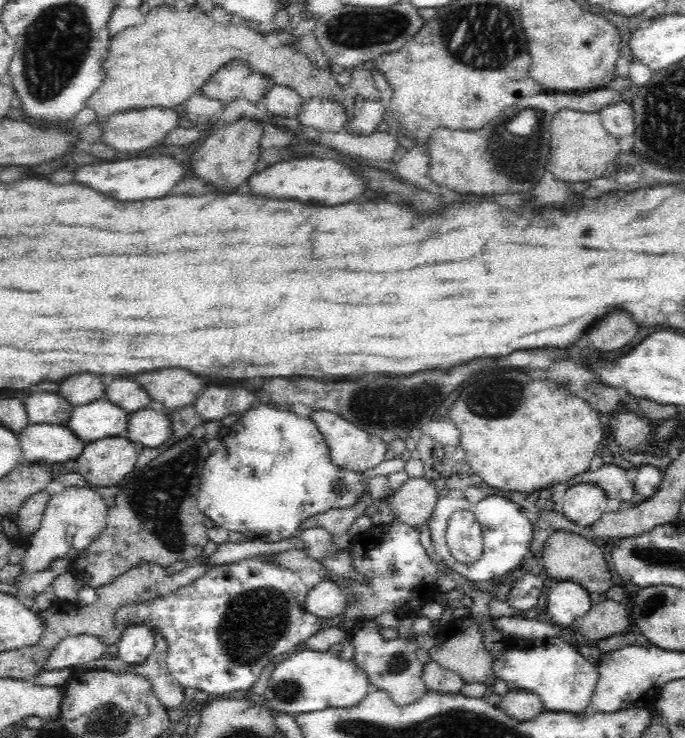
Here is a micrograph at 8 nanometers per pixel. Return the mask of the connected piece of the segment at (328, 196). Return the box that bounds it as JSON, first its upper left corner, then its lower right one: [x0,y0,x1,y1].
[248,157,364,206]

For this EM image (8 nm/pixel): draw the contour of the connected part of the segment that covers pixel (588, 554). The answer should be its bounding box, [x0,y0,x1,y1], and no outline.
[542,530,612,594]

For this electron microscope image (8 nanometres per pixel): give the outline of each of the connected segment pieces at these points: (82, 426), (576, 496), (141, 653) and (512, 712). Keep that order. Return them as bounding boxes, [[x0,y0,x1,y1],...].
[[67,400,129,444],[562,483,607,526],[117,623,156,666],[498,690,544,722]]

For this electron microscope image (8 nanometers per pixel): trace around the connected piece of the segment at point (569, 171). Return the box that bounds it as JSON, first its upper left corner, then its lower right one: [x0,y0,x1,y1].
[546,109,621,182]

